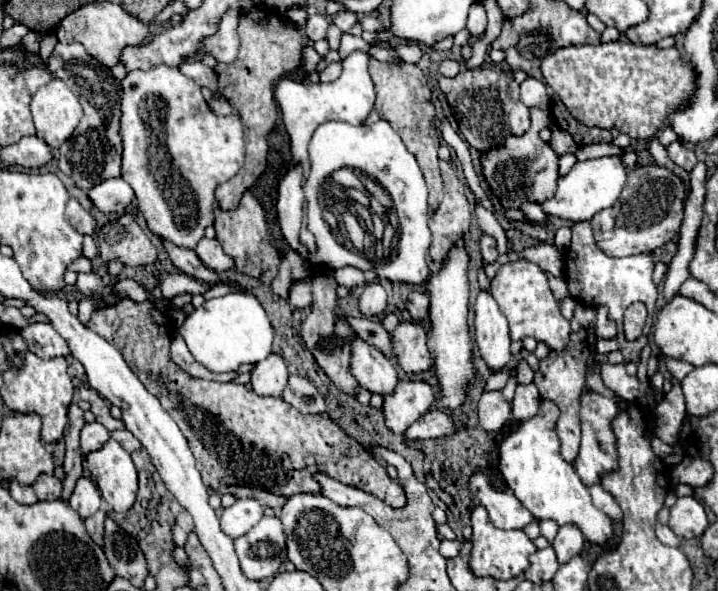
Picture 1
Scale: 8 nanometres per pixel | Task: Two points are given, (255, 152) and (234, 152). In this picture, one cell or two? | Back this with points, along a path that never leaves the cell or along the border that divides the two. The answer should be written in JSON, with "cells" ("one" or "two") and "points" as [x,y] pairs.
{"cells":"two","points":[[217,205],[217,200],[215,199],[216,188],[220,184],[233,179],[245,162],[244,125],[240,115],[235,112]]}

